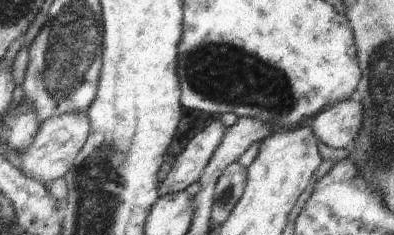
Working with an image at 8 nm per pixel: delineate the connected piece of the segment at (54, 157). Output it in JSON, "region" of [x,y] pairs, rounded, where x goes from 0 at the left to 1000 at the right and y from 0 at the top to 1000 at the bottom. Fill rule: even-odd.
{"region":[[[168,477],[112,511],[86,600],[48,655],[58,706],[58,719],[48,723],[104,783],[162,757],[162,740],[180,715],[185,681],[211,630],[228,553],[228,519],[213,477]]]}

